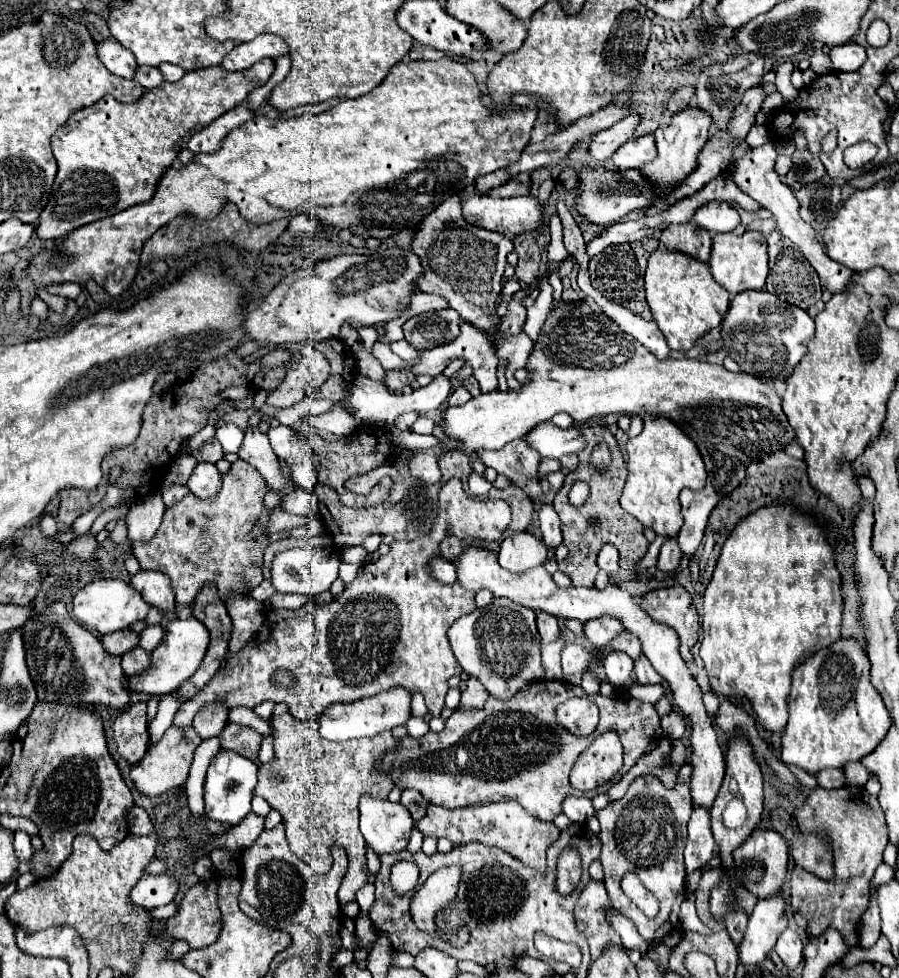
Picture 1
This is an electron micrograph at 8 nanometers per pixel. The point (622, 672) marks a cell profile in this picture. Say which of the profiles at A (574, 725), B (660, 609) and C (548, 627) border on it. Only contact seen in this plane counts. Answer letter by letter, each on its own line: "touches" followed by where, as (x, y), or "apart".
A: apart
B: apart
C: apart

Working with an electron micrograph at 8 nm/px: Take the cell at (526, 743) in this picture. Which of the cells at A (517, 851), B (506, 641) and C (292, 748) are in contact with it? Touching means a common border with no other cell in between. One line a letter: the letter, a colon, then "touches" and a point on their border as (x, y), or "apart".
A: touches (493, 802)
B: touches (514, 693)
C: touches (382, 765)

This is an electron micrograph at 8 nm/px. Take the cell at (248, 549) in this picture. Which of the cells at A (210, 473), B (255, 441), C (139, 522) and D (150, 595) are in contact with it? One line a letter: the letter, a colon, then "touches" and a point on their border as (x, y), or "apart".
A: touches (211, 496)
B: touches (257, 471)
C: touches (155, 532)
D: touches (169, 579)

